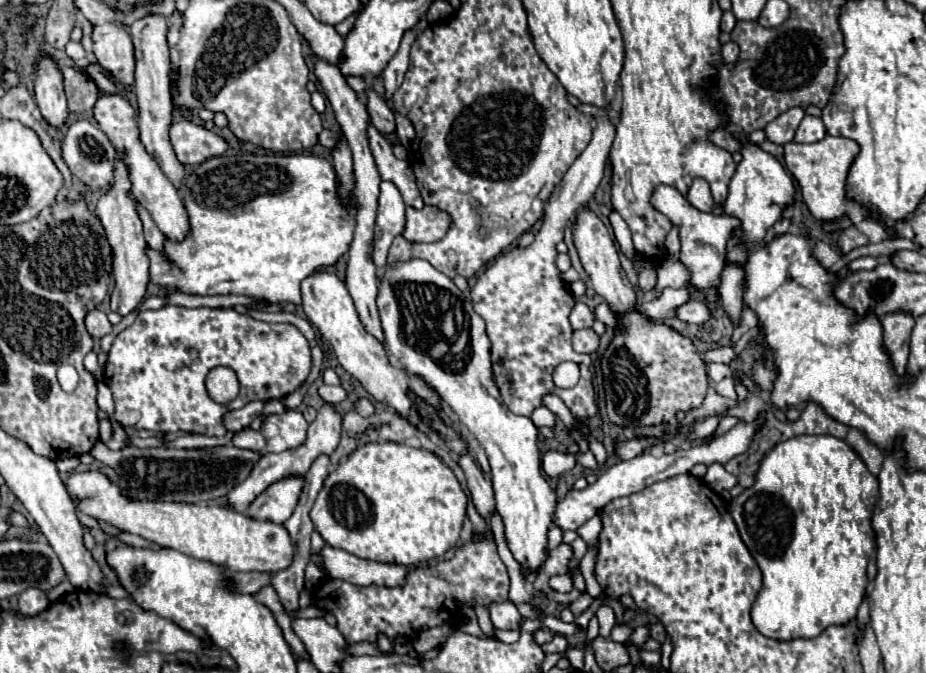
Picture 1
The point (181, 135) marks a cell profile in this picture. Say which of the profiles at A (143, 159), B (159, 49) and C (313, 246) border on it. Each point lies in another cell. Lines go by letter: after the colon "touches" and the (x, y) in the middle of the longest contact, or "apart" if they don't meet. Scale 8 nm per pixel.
A: apart
B: touches (171, 146)
C: touches (208, 158)

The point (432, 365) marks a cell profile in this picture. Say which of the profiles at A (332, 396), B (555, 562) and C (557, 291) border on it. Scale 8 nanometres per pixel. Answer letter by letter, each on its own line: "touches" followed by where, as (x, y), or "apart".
A: apart
B: touches (545, 559)
C: touches (491, 361)

